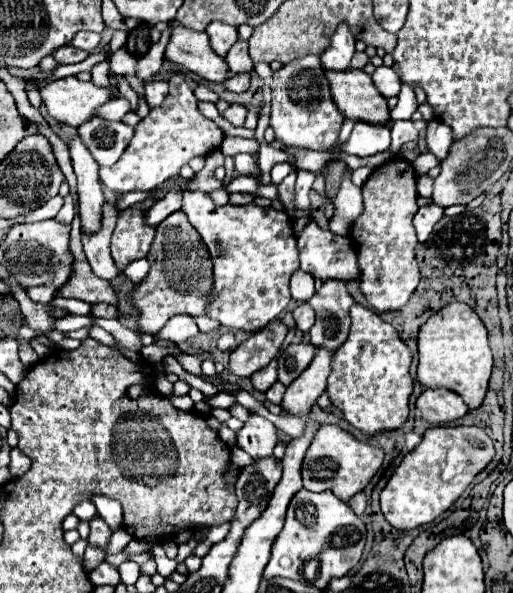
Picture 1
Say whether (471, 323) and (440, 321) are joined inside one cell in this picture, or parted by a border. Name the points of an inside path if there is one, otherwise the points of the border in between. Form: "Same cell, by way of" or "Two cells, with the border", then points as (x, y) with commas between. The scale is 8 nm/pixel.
Same cell, by way of (454, 324)

